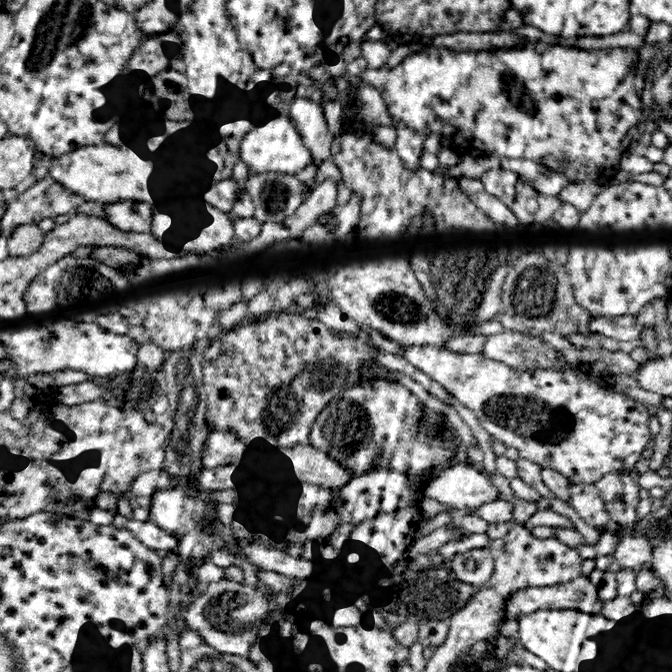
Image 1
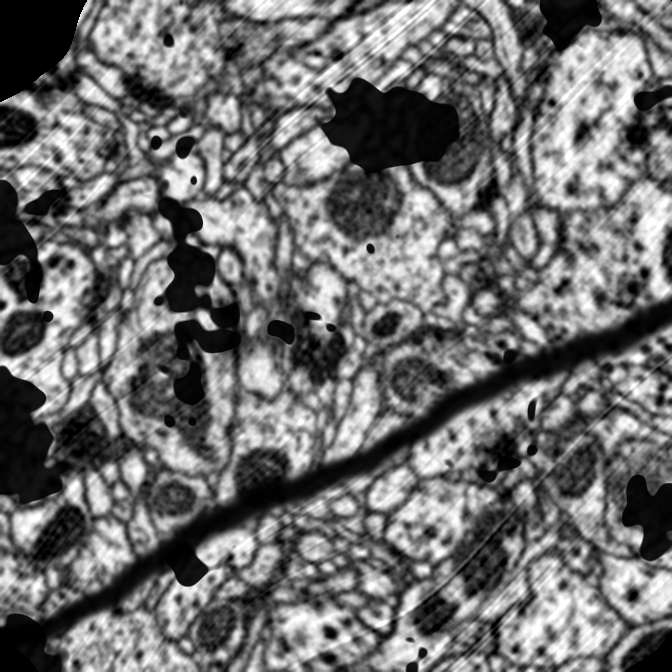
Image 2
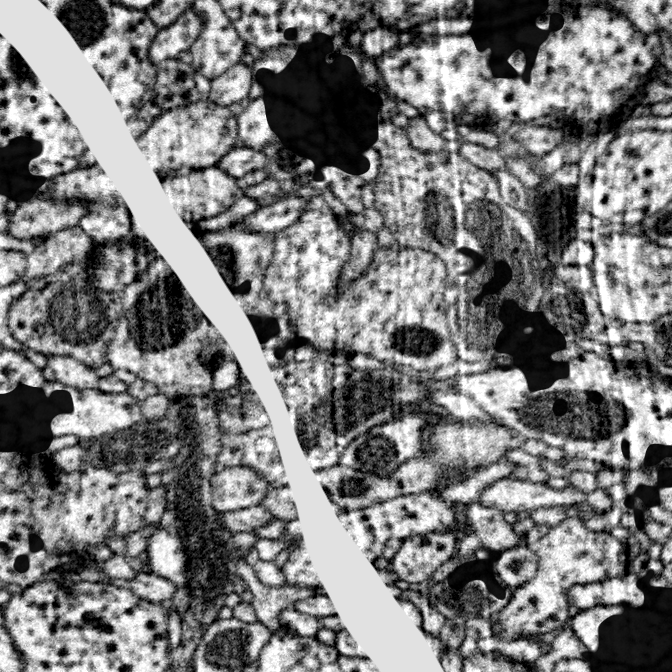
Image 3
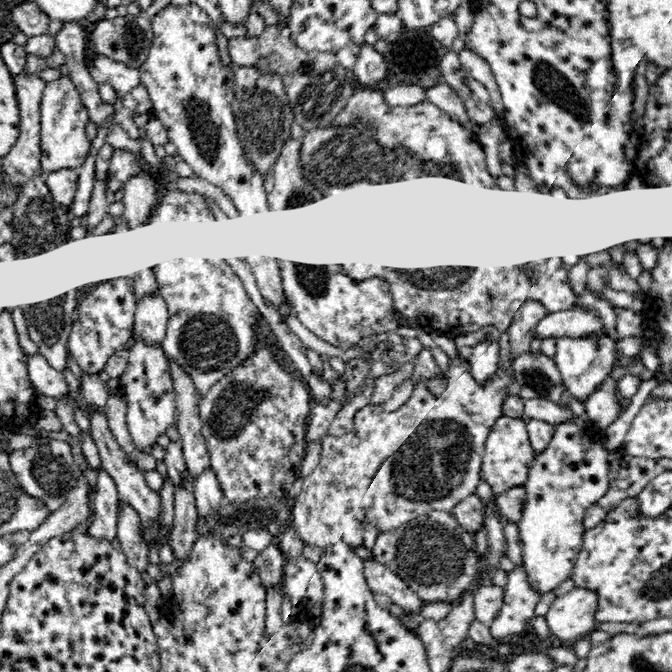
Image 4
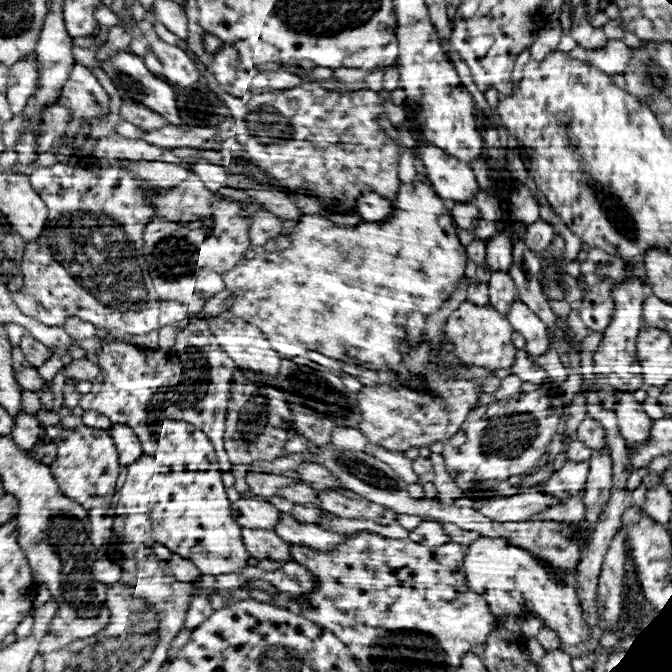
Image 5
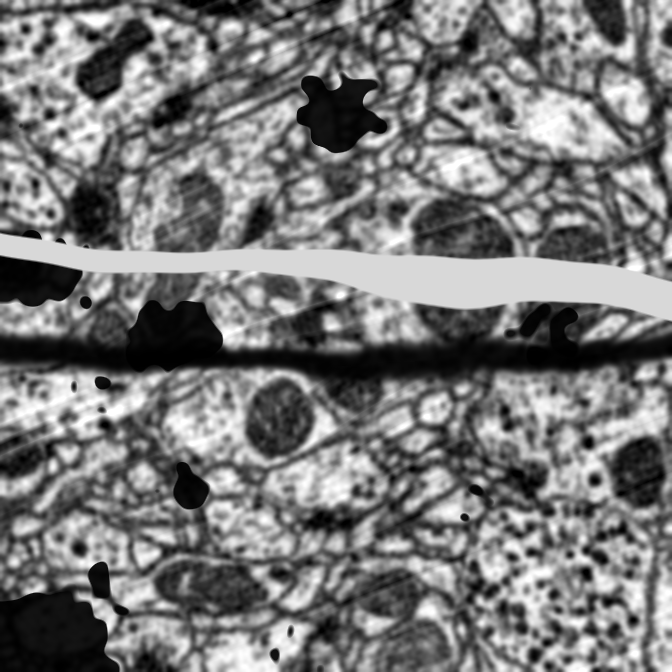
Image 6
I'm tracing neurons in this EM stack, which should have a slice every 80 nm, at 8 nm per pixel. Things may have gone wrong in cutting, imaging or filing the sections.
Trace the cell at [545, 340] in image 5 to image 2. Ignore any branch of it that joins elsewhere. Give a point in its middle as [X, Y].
[292, 125]

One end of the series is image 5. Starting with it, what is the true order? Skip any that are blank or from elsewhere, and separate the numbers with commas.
5, 2, 6, 4, 1, 3

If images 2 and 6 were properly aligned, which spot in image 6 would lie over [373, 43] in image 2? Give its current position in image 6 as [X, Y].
[553, 126]

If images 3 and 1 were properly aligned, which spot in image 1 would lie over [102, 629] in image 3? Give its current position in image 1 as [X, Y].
[95, 573]

